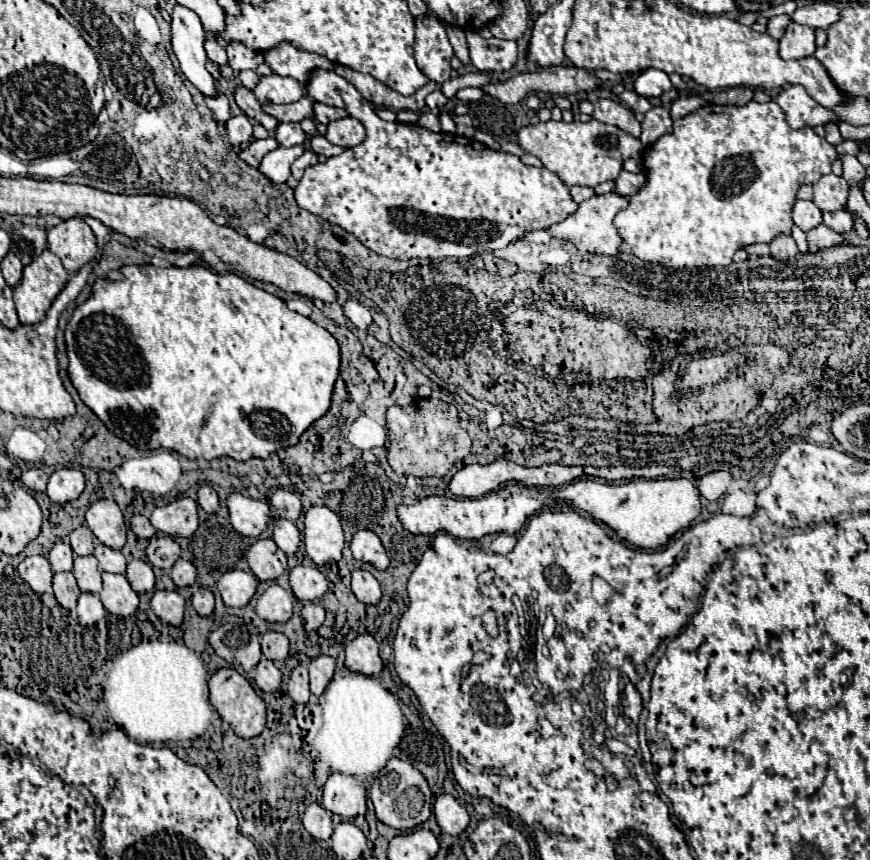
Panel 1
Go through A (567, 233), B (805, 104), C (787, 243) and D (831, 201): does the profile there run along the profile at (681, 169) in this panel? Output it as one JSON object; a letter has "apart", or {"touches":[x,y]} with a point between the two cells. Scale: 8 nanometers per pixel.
{"A":{"touches":[616,226]},"B":{"touches":[786,118]},"C":{"touches":[779,234]},"D":{"touches":[820,177]}}

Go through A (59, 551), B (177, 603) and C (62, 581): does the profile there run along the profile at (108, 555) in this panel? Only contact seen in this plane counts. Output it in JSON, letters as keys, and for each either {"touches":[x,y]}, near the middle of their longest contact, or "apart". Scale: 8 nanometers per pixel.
{"A":"apart","B":"apart","C":"apart"}

